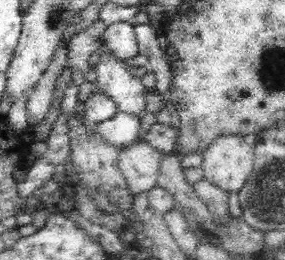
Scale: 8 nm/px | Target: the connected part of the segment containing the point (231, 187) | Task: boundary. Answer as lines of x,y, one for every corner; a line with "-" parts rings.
218,137
203,151
203,178
227,195
238,193
253,170
253,143
245,137

